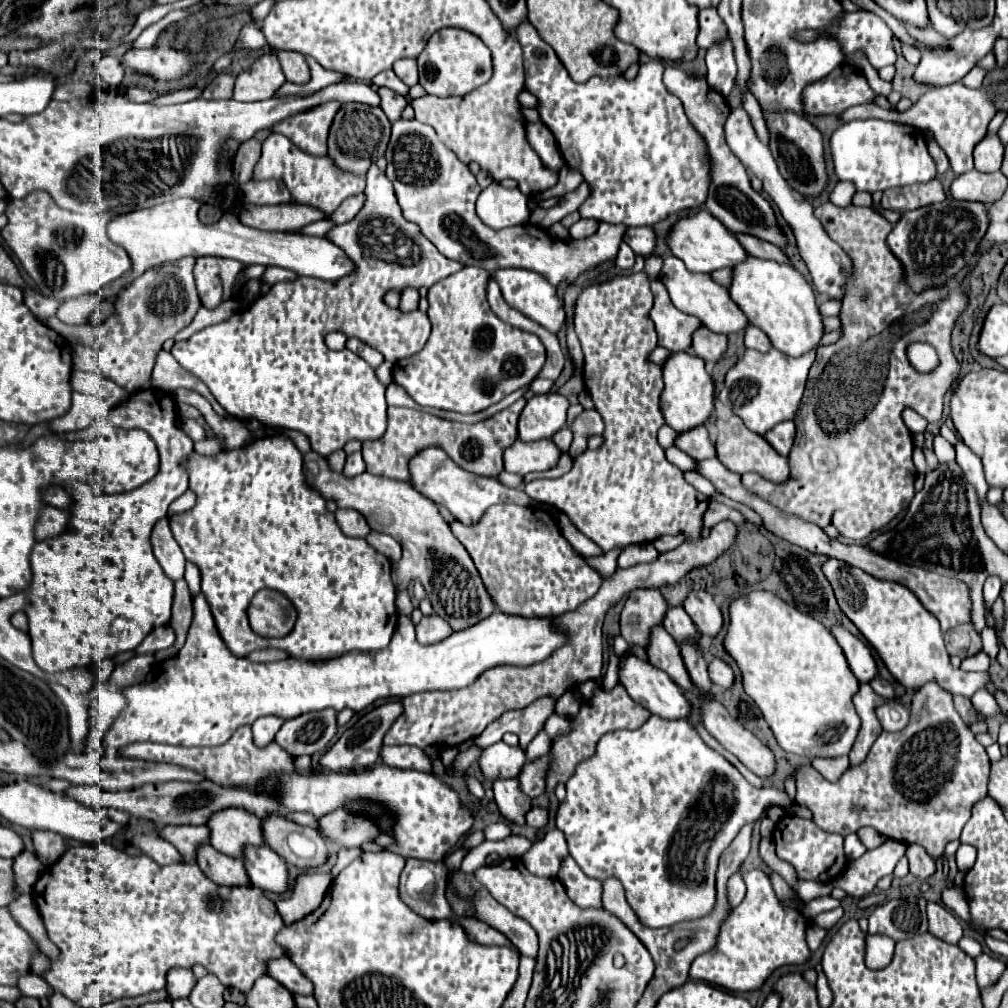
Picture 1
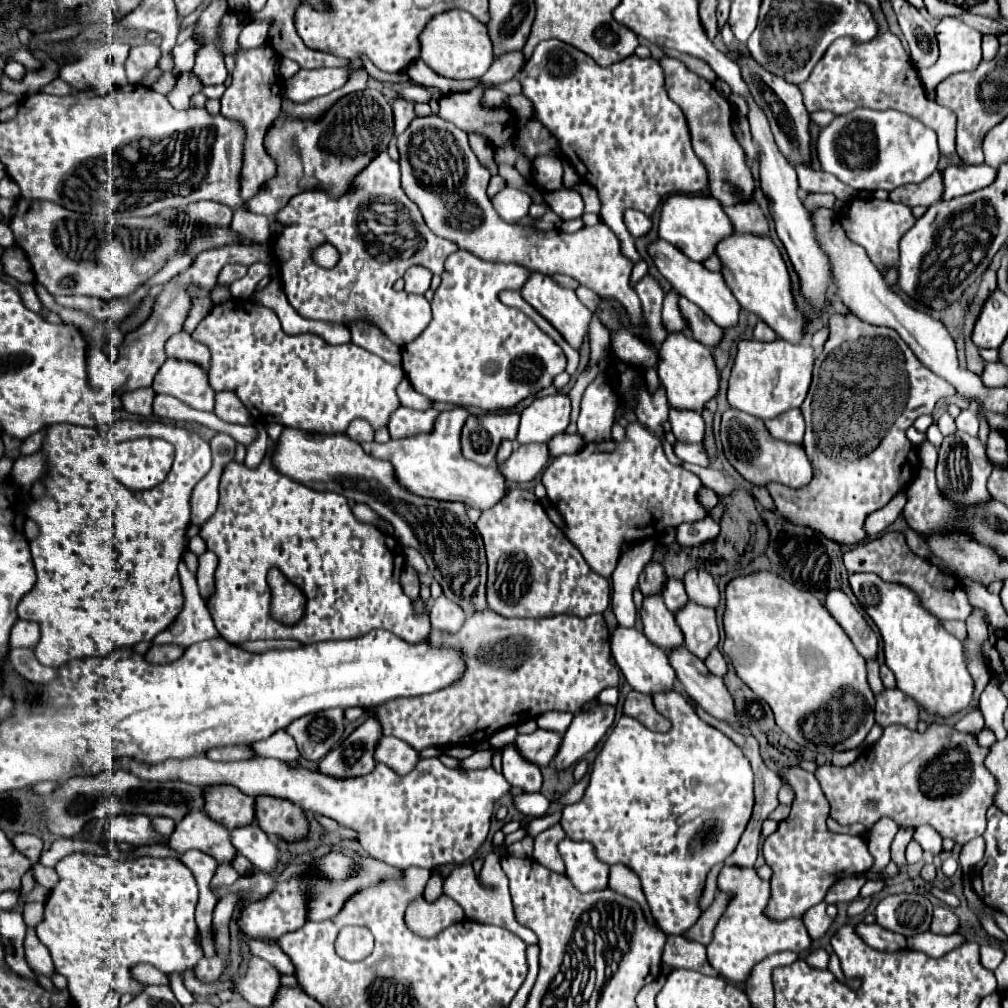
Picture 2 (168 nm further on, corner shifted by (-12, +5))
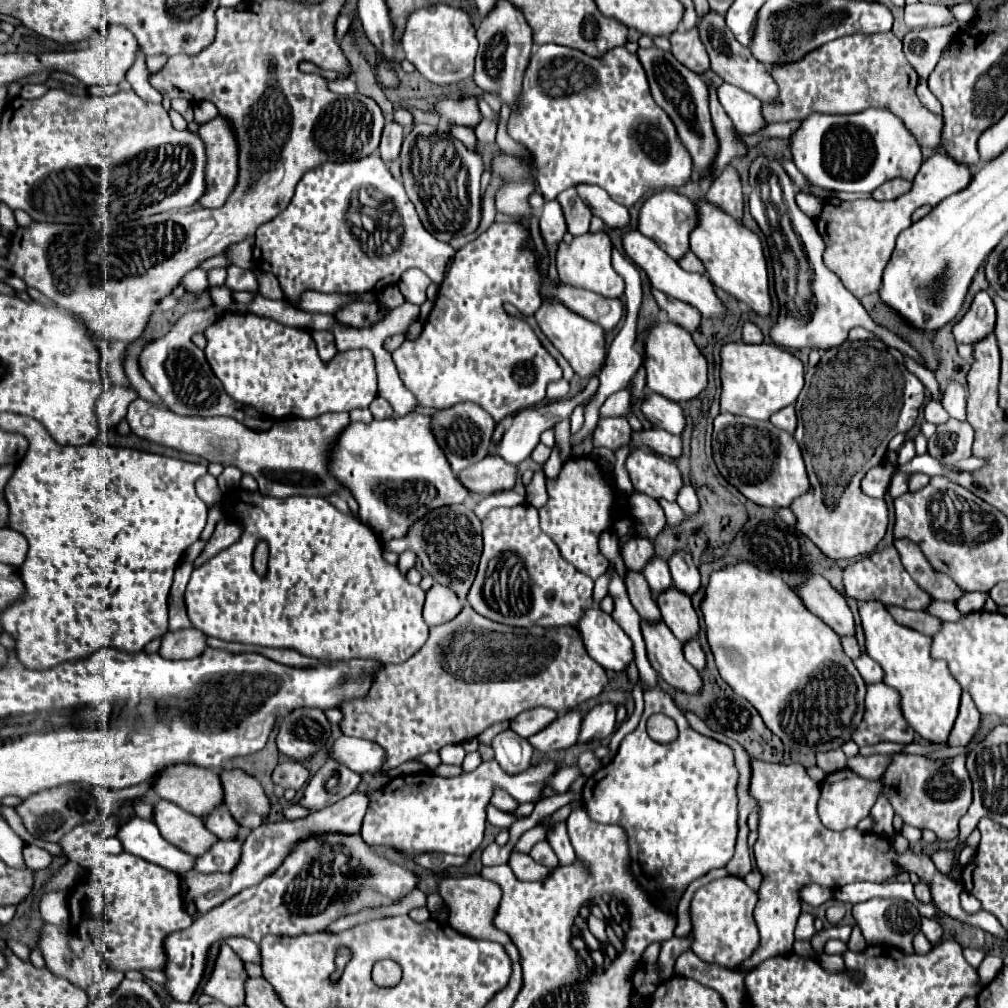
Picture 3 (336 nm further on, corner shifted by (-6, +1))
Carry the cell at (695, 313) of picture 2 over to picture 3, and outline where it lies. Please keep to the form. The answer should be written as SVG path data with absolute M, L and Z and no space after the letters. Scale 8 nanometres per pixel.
M651 287L651 293L653 293L657 305L663 311L667 311L667 315L669 315L671 321L681 323L681 327L685 327L689 333L697 329L697 323L701 321L701 313L693 305L683 303L683 301L677 301L677 299L673 299L673 297L669 297L663 291L653 289L653 287Z

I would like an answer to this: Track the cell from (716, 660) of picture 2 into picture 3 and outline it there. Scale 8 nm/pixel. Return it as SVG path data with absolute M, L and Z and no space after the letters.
M697 639L687 641L687 643L683 645L683 655L685 655L685 659L687 659L697 671L703 671L703 669L705 669L705 653L703 653L701 645L697 643Z

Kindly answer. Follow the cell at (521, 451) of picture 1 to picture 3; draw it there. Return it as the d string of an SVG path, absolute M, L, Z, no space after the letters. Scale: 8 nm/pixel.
M493 455L469 465L459 475L459 481L465 489L479 495L491 495L495 491L513 489L517 479L517 469L503 459L497 459Z

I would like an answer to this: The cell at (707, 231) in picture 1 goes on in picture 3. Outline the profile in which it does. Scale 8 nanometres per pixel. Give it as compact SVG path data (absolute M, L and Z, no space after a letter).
M663 189L663 191L657 191L653 195L649 195L641 209L639 209L639 225L637 229L653 239L669 257L673 259L681 259L681 255L687 253L689 249L689 233L691 229L697 225L697 217L695 217L695 203L679 193L675 193L673 189Z

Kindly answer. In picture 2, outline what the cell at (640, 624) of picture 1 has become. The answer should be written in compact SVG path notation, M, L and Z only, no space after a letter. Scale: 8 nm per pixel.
M649 563L639 577L639 589L645 597L661 595L665 583L667 583L667 575L659 563Z

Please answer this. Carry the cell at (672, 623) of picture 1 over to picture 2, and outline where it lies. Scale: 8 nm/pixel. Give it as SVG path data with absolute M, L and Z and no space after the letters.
M667 579L665 589L663 589L661 595L663 595L663 601L665 601L665 605L671 613L677 613L679 609L683 609L689 601L683 581L675 581L675 579Z

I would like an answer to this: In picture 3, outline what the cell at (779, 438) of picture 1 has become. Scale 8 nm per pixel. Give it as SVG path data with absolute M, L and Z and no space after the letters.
M795 405L783 407L783 409L777 411L769 421L771 421L775 427L781 427L781 429L793 433L793 431L795 431L795 423L797 423L797 419L795 419Z

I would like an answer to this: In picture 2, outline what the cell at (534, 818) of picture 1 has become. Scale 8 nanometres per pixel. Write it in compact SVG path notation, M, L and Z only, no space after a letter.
M523 793L523 795L515 797L515 807L527 817L543 817L543 815L547 815L549 801L541 793L535 793L535 795Z

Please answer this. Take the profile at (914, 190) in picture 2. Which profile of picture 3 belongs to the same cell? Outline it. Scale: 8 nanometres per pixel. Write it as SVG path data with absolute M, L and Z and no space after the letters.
M891 179L887 183L883 183L881 187L877 187L871 197L873 199L879 199L879 201L885 201L885 199L897 199L903 195L903 191L909 191L911 183L905 181L905 179Z

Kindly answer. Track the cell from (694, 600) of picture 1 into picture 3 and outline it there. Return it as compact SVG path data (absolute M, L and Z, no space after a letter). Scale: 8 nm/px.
M675 551L667 563L671 569L673 585L677 589L685 591L687 595L693 595L701 585L701 577L699 577L699 571L697 571L691 555L685 551Z

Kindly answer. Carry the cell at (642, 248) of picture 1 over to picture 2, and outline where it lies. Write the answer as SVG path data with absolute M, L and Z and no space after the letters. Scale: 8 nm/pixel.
M629 209L629 211L625 213L625 227L627 227L627 231L629 231L633 237L643 237L643 235L647 235L647 233L651 231L651 221L649 221L647 215Z

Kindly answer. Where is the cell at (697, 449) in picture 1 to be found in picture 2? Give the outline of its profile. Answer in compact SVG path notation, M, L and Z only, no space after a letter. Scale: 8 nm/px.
M671 409L669 423L677 441L681 443L703 443L705 439L705 421L697 411L675 411Z

